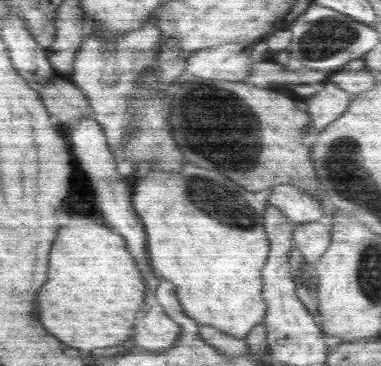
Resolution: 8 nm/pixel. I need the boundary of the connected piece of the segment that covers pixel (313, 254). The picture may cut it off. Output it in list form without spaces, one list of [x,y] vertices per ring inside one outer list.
[[[325,220],[296,224],[292,238],[305,262],[313,266],[331,243],[330,226]]]

